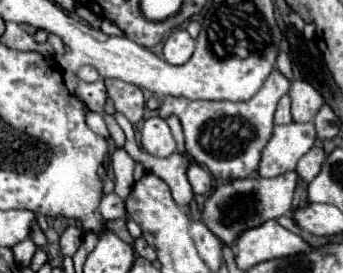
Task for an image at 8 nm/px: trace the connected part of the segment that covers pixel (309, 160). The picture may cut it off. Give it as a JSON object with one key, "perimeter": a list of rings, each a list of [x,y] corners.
{"perimeter":[[[314,146],[310,152],[306,152],[306,154],[300,158],[298,166],[296,166],[298,176],[300,176],[304,182],[310,182],[312,178],[316,178],[318,172],[320,172],[320,168],[322,168],[324,156],[326,156],[326,152],[324,152],[320,146]]]}

